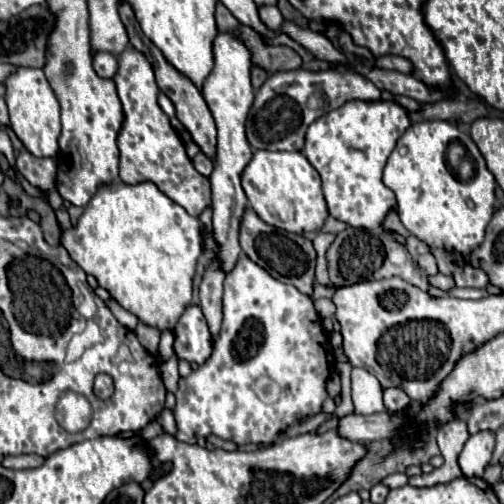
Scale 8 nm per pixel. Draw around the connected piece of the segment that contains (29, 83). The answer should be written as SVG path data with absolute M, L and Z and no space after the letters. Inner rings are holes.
M18 69L6 81L6 103L10 111L10 127L22 145L36 157L56 157L58 155L58 135L60 135L60 105L42 69Z

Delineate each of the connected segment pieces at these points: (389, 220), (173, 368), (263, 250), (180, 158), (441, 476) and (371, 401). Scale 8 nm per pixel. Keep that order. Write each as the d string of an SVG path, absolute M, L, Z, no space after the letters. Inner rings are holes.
M392 209L392 211L386 215L382 227L384 227L384 231L388 231L388 233L398 233L398 235L402 235L402 237L408 237L408 235L410 235L408 229L400 223L400 217L398 217L396 209Z
M174 355L174 360L168 360L160 366L162 381L168 392L175 393L178 389L178 381L180 379L178 363L179 360Z
M250 207L246 209L244 217L242 217L242 225L240 225L240 245L242 251L256 263L260 265L266 273L270 273L274 279L294 285L298 291L312 295L314 289L314 267L316 267L316 251L312 247L312 241L296 235L296 233L288 233L282 229L276 229L268 223L264 223Z
M128 47L118 57L118 73L114 83L122 103L122 129L118 133L120 149L120 181L126 185L138 185L144 181L154 183L164 195L182 205L192 217L198 217L210 205L210 181L200 175L186 155L184 143L178 131L170 125L168 115L158 105L158 85L152 65L134 47Z
M456 419L456 423L452 421L450 427L440 427L436 434L436 441L442 451L444 465L440 469L434 469L428 475L410 477L408 483L414 487L432 487L432 485L448 483L456 477L460 477L462 471L458 469L458 453L462 451L462 445L466 443L468 437L470 437L470 433L466 429L464 419Z
M352 367L352 401L354 411L360 415L372 415L384 411L382 401L382 385L380 381L366 369Z

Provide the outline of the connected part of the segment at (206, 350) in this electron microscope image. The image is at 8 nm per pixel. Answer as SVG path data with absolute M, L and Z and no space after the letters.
M190 305L182 313L174 333L176 333L174 351L180 359L202 365L210 357L212 337L210 337L210 331L208 331L208 325L206 325L200 305Z

